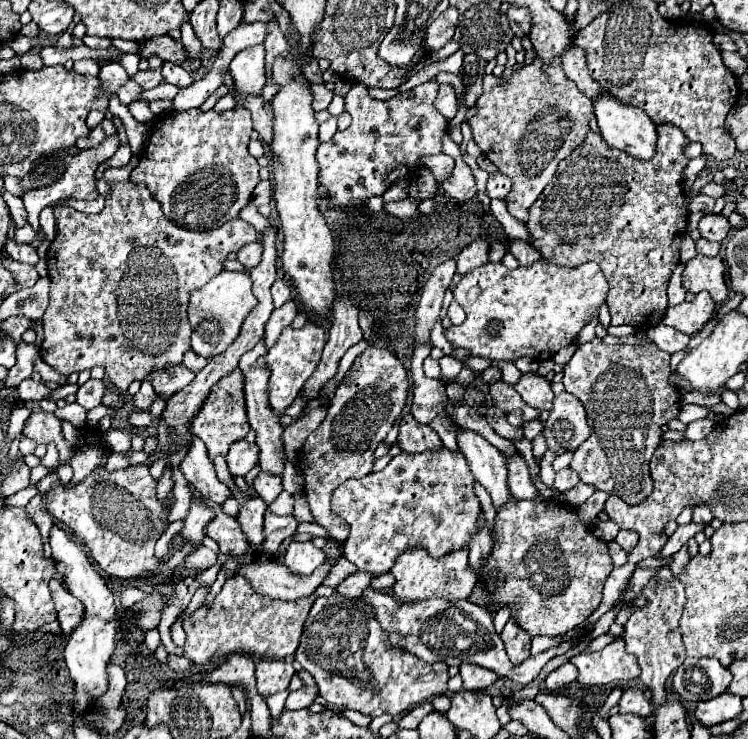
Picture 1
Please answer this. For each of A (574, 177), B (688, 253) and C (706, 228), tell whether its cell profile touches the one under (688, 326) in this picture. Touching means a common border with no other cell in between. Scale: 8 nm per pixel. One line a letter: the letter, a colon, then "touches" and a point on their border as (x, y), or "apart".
A: touches (663, 314)
B: apart
C: apart

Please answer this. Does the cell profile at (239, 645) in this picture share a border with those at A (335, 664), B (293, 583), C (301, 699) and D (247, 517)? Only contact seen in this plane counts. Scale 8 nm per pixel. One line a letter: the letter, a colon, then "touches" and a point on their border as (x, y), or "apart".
A: touches (303, 626)
B: touches (269, 596)
C: apart
D: apart

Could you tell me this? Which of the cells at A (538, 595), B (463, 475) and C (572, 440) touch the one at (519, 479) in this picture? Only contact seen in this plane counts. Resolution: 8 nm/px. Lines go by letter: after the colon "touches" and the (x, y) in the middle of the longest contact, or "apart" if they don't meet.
A: touches (523, 498)
B: apart
C: apart

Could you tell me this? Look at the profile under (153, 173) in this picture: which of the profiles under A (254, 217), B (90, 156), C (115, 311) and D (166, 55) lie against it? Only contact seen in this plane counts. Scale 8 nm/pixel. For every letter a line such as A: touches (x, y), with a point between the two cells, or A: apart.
A: touches (243, 209)
B: apart
C: touches (173, 221)
D: apart

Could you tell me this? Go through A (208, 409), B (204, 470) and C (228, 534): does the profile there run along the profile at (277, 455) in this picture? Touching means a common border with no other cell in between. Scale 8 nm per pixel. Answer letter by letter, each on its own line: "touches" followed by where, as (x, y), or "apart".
A: touches (244, 397)
B: apart
C: apart

